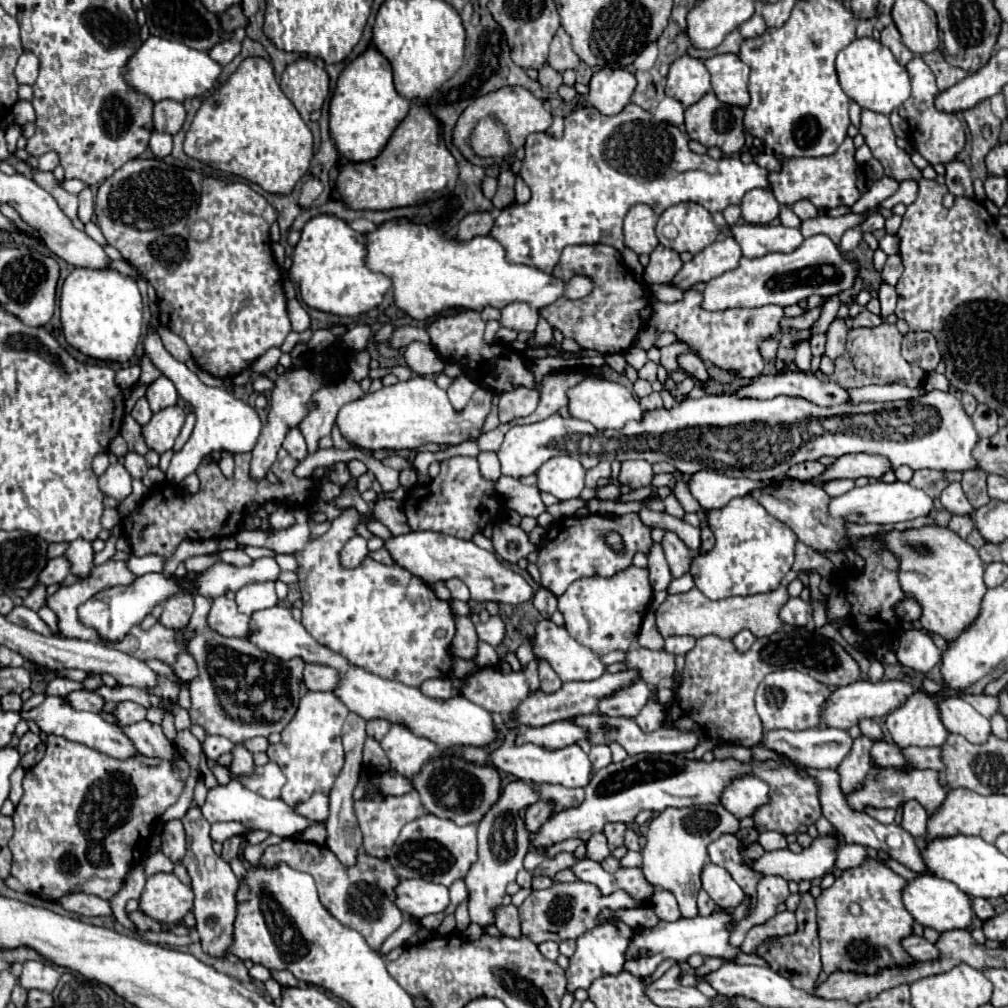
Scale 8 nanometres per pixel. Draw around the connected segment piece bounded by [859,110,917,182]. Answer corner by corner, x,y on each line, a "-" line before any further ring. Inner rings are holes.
861,110
861,134
865,144
871,148
871,154
883,164
885,174
903,182
911,178
911,170
917,170
907,156
895,142
893,128
889,124
889,116
877,114
871,110

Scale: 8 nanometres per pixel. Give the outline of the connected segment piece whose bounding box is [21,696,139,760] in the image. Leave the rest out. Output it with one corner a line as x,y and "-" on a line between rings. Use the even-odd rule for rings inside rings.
45,698
41,706
29,710
29,712
21,712
23,718
31,718
39,724
39,728
45,734
55,734
55,736
63,736
67,740
85,744
97,752
105,752
107,756
113,756
117,760
129,760
133,756
139,756
133,740
129,740
129,736
125,736
125,732
121,732
119,726
109,724
107,720
101,720
101,714
93,714
93,712
79,712
73,710
69,704
63,704
61,698

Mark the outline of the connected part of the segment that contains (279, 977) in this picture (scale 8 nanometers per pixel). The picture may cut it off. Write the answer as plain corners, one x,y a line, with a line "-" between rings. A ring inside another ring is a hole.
273,970
271,976
273,976
279,984
283,984
283,986
297,986
295,976
293,976
291,972
287,972
287,970

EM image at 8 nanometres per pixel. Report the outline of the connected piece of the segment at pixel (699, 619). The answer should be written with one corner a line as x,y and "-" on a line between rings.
779,586
773,592
767,594
753,594
753,596
731,596
723,600
709,600
703,596
701,590
693,588
685,594
671,594
667,600
657,608
655,612
655,622
659,634
665,636
675,636
675,634
687,634
693,638
701,638
707,634
715,634
719,638
733,638
737,632
743,628
749,628
757,638
769,636
777,632
783,624
779,620
779,608
789,600
787,588

